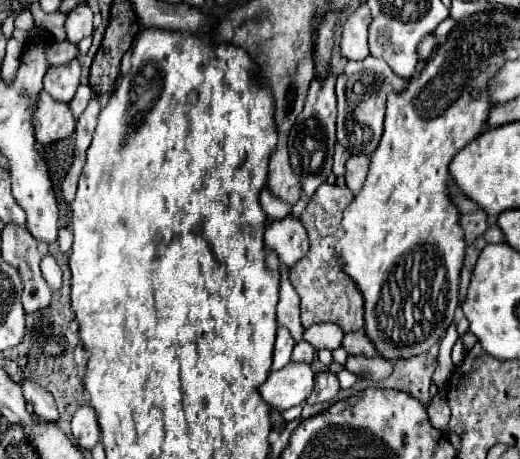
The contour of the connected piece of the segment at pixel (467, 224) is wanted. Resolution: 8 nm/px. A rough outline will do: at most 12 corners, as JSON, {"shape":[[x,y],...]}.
{"shape":[[483,210],[461,214],[465,242],[471,244],[487,228]]}

